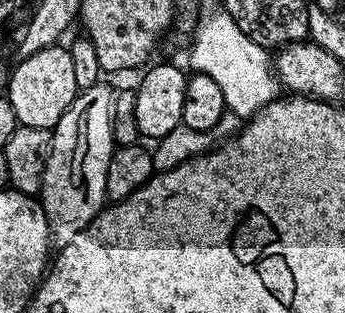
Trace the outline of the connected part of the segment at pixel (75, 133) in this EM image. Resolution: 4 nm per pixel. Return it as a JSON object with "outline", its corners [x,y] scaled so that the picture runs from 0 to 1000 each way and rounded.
{"outline":[[[307,268],[229,291],[148,431],[148,492],[125,553],[119,642],[148,719],[148,757],[162,776],[212,767],[223,741],[243,735],[287,687],[310,645],[304,550],[316,550],[322,482],[336,470],[322,431],[325,323],[328,288]]]}

